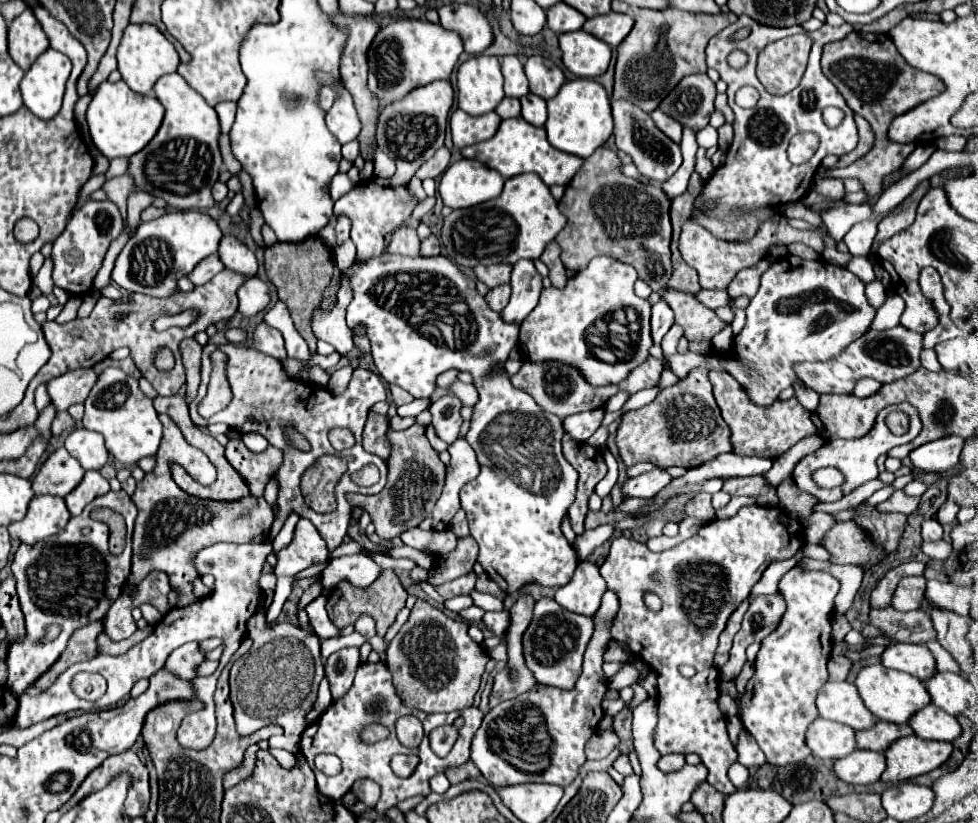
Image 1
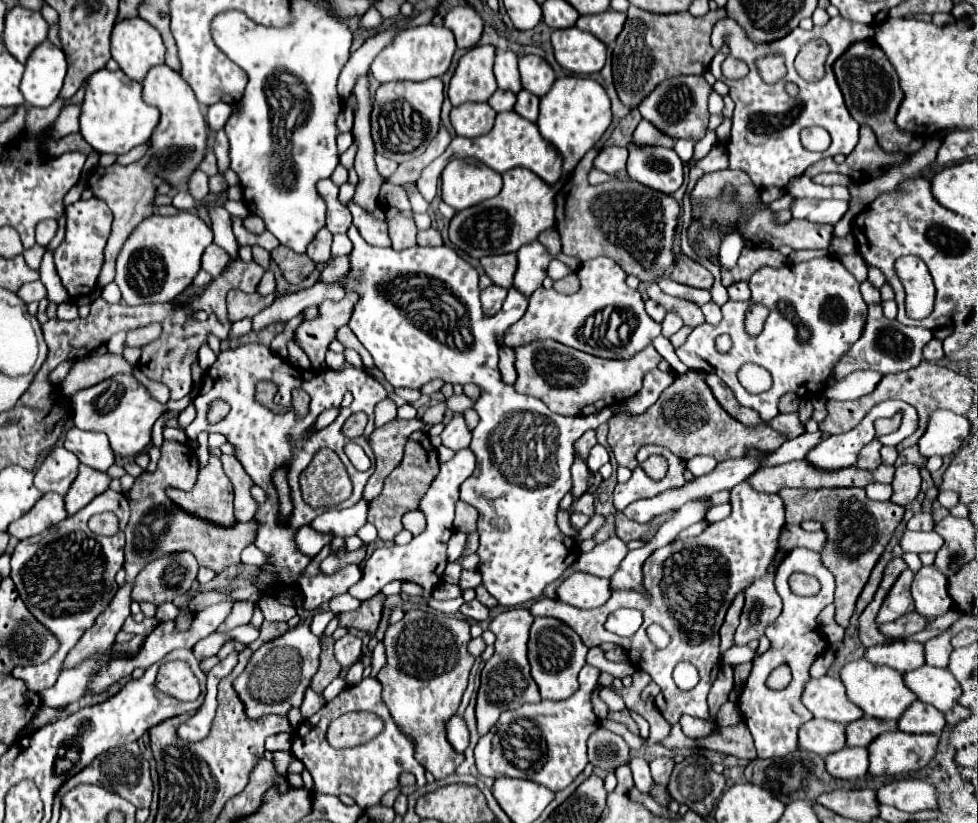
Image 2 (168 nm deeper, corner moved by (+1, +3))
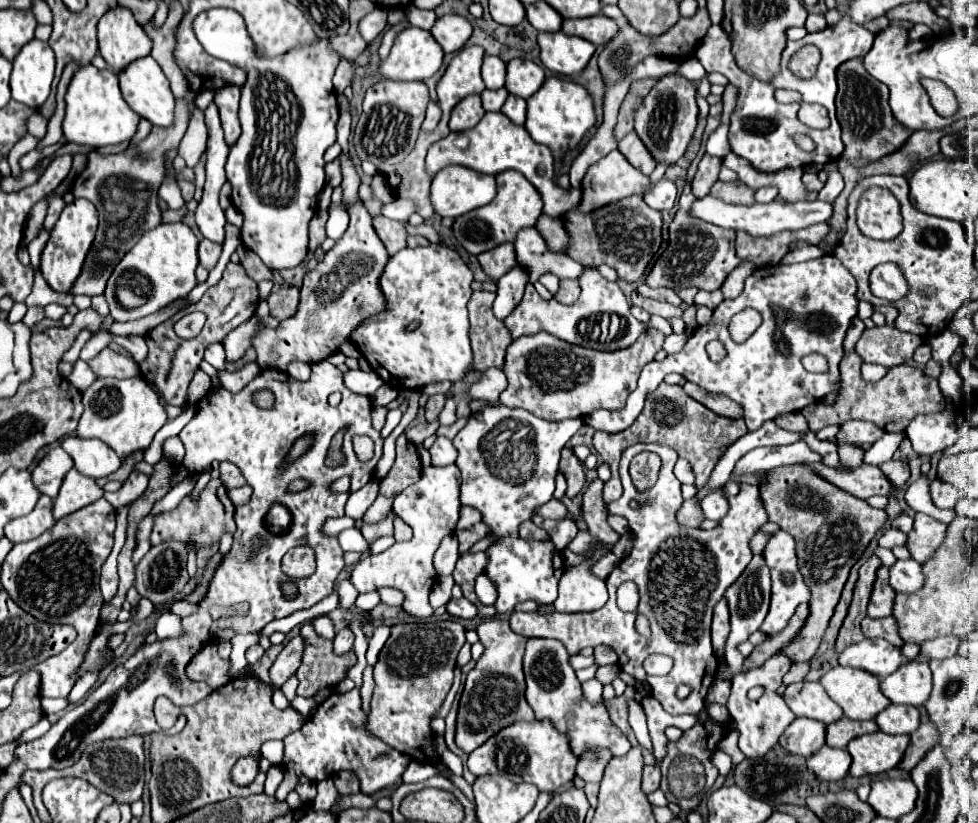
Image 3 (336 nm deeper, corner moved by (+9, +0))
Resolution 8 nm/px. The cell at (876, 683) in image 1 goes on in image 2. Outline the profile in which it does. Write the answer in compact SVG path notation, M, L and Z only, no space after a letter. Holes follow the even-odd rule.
M864 658L854 660L846 664L840 672L840 680L846 686L848 698L864 710L866 716L870 718L880 718L880 720L898 720L904 710L916 700L912 692L908 692L908 686L904 684L904 676L888 666L876 666Z

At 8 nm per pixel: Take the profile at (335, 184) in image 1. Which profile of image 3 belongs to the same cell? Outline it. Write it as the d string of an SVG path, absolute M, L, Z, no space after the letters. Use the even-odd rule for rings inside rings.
M334 159L332 163L326 165L326 181L330 187L338 187L342 181L342 171L340 171L340 159Z

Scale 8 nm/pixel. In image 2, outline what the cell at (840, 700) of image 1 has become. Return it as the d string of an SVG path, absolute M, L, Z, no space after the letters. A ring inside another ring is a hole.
M832 676L810 680L804 688L802 702L816 718L826 718L842 724L850 724L864 716L864 712L860 712L860 708L846 696L842 680Z

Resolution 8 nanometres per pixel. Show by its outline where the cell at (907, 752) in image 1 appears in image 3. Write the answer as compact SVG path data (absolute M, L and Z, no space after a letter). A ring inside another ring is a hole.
M882 731L860 735L848 743L848 753L852 757L850 775L878 775L894 769L908 747L908 735L888 735Z

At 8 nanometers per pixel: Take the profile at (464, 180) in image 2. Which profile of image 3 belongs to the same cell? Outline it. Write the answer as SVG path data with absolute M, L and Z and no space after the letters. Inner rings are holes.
M448 165L438 171L430 187L430 203L440 217L460 217L490 203L496 197L492 175L476 173L468 167Z

